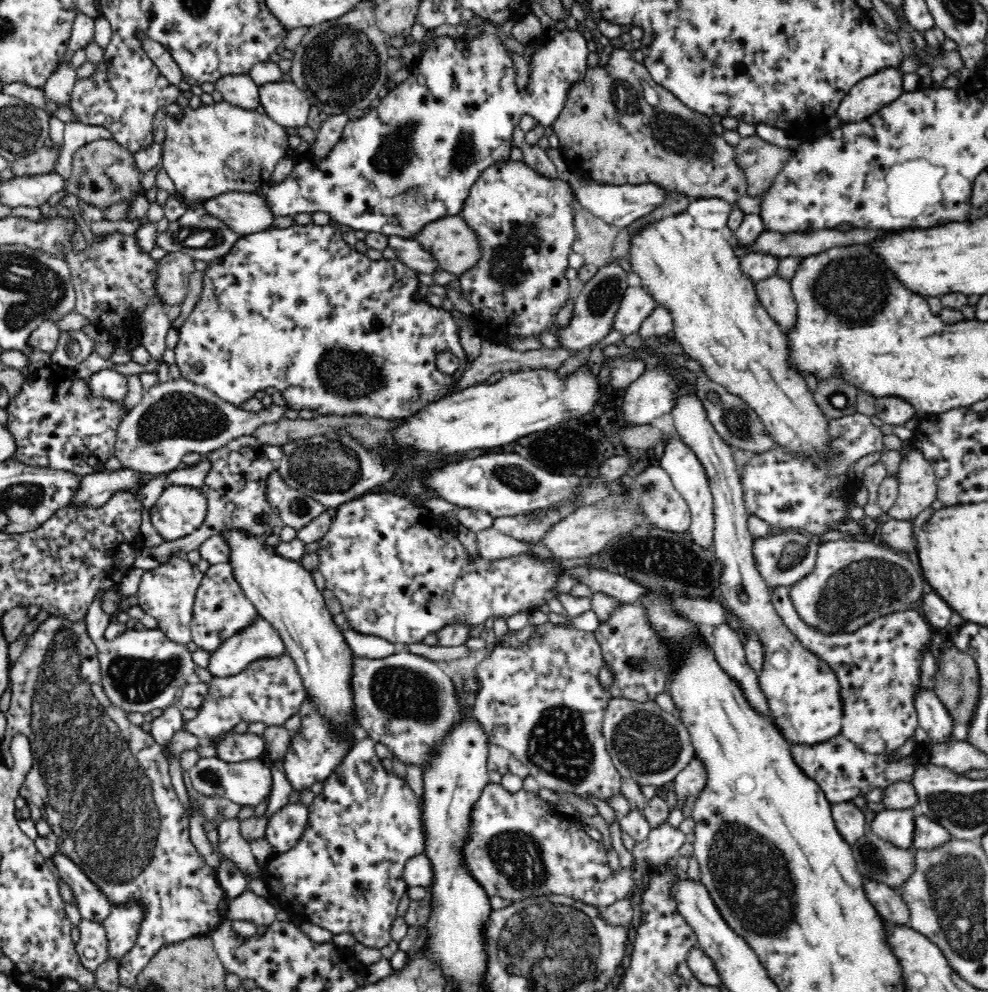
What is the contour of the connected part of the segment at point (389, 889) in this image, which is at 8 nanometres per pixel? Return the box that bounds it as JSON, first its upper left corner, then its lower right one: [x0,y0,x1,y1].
[260,732,425,951]

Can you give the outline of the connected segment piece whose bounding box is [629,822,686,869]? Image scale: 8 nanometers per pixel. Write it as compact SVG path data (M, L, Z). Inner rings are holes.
M662 822L660 826L651 828L644 842L636 843L629 851L634 862L645 860L662 869L667 866L670 858L678 855L682 844L686 844L684 832L668 822Z

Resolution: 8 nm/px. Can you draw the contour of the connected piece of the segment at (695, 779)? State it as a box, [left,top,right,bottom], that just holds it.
[673,759,708,810]

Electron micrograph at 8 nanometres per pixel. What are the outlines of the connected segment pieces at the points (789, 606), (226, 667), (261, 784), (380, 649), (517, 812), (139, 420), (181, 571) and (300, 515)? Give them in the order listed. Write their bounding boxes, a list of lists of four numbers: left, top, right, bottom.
[[771,587,934,754],[208,615,285,676],[189,757,273,806],[342,629,396,659],[462,783,634,909],[115,376,288,475],[138,556,204,644],[268,470,328,531]]

